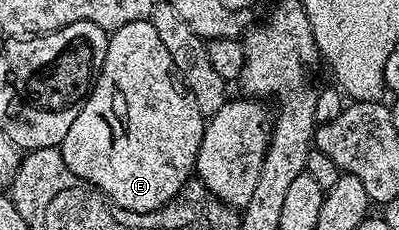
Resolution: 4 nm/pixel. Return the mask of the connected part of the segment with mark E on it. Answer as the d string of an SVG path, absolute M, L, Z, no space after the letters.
M143 19L122 25L109 34L106 61L100 75L58 150L75 175L98 188L116 206L127 211L150 213L165 207L193 178L205 122L198 101L194 101L192 92L180 82L170 53L166 53L166 45L162 45L154 25Z

